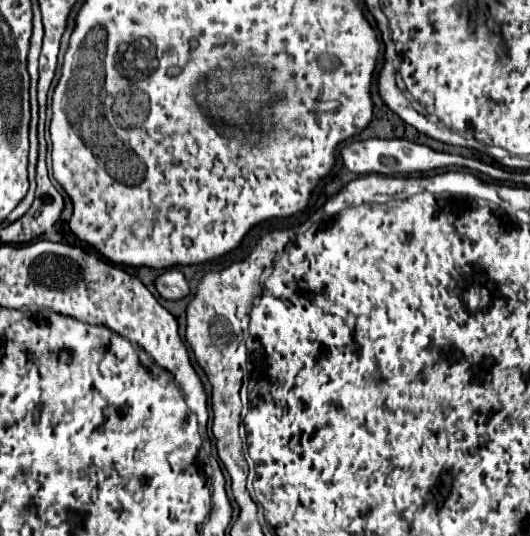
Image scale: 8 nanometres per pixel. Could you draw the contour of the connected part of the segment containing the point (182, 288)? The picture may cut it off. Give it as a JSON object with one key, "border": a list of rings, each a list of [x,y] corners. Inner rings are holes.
{"border":[[[176,267],[164,271],[164,273],[156,279],[156,289],[158,289],[160,297],[162,297],[162,299],[168,299],[168,301],[178,301],[178,299],[182,299],[182,297],[186,297],[186,295],[190,293],[184,275],[182,275],[180,269],[176,269]]]}

